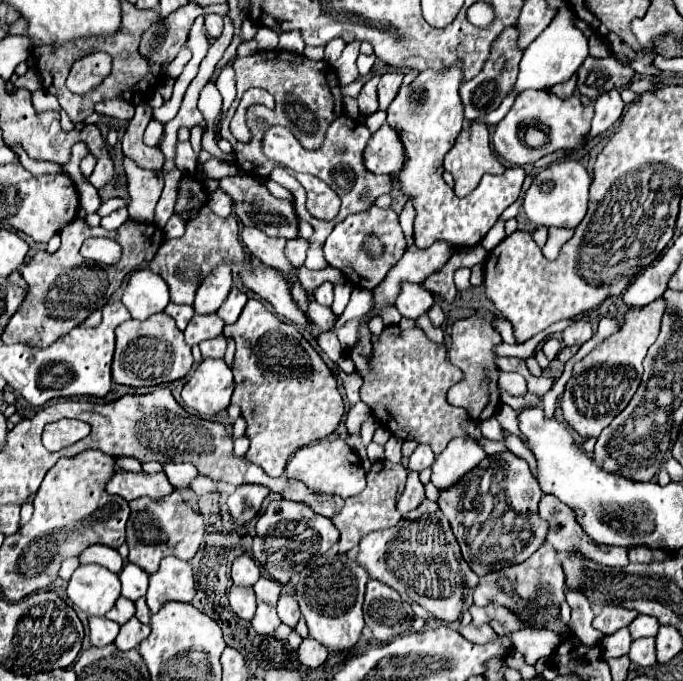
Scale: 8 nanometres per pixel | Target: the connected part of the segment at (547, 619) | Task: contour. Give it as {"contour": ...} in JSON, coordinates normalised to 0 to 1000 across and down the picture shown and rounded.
{"contour":[[[794,802],[782,811],[779,819],[767,822],[764,828],[747,831],[741,837],[717,840],[703,849],[703,858],[694,866],[694,887],[697,890],[714,890],[714,887],[732,887],[753,899],[770,919],[782,925],[799,922],[805,913],[811,913],[820,902],[820,887],[826,884],[826,840],[823,828],[814,816],[814,808],[808,802]]]}

